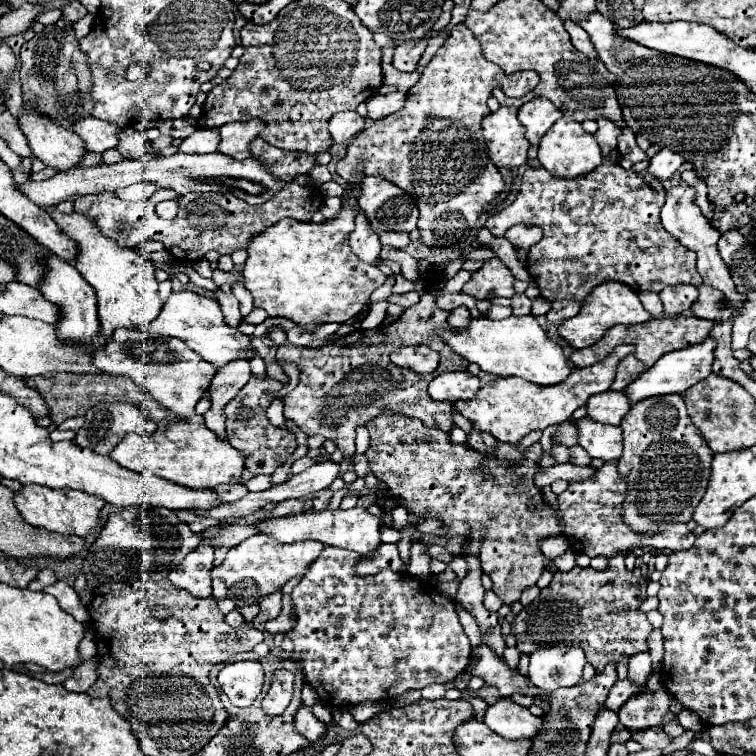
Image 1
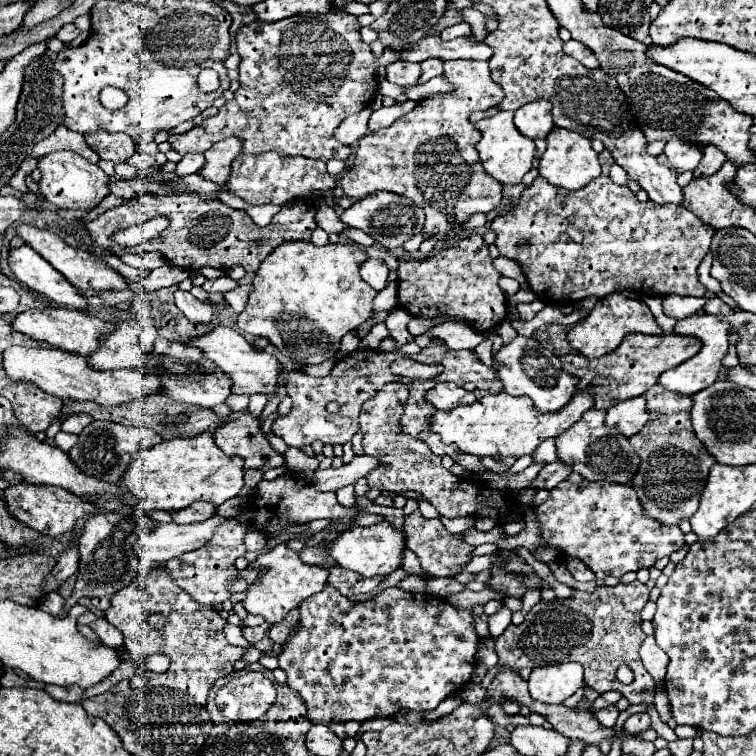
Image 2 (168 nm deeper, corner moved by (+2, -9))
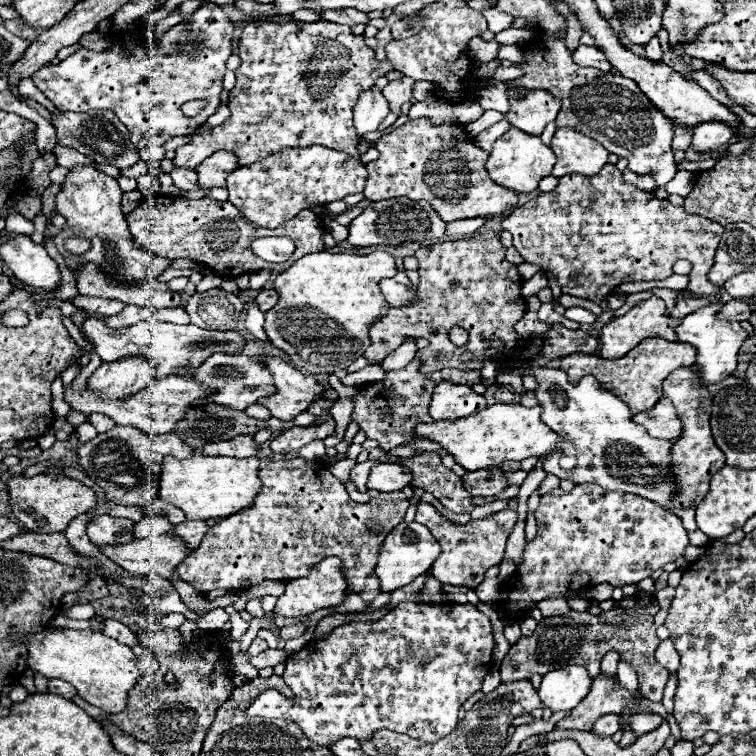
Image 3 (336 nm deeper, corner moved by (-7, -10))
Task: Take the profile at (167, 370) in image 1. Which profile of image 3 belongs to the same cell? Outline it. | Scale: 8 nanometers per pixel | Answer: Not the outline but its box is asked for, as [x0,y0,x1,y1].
[195,354,275,410]

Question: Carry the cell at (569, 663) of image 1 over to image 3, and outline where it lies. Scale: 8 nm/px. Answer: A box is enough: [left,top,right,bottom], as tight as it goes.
[539,666,591,712]

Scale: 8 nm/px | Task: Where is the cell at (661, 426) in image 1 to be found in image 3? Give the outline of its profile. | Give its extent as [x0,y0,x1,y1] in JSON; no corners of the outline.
[663,366,725,508]

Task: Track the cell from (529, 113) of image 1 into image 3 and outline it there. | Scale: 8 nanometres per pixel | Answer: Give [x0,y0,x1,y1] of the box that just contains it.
[507,86,561,136]

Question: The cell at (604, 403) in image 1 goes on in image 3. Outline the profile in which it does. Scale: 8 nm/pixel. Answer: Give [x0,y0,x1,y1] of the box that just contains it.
[633,396,683,442]

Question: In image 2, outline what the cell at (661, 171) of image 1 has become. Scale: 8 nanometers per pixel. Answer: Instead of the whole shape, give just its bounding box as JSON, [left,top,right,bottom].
[664,139,702,173]

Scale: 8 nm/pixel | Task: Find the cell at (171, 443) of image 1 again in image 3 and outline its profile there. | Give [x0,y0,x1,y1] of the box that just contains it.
[159,452,261,520]

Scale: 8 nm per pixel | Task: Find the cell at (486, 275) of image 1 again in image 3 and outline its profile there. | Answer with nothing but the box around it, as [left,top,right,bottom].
[363,232,597,374]

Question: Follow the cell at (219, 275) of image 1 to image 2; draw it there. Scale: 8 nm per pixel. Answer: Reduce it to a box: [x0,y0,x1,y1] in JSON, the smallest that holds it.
[224,285,250,313]

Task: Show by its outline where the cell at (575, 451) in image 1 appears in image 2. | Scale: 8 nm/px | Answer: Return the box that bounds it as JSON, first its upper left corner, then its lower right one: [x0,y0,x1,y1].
[532,461,572,489]

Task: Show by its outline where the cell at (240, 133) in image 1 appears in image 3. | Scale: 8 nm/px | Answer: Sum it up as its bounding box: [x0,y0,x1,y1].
[197,152,237,188]

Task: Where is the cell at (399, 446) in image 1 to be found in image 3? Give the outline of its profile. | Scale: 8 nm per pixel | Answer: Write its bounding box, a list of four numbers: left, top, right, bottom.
[403,452,473,514]

